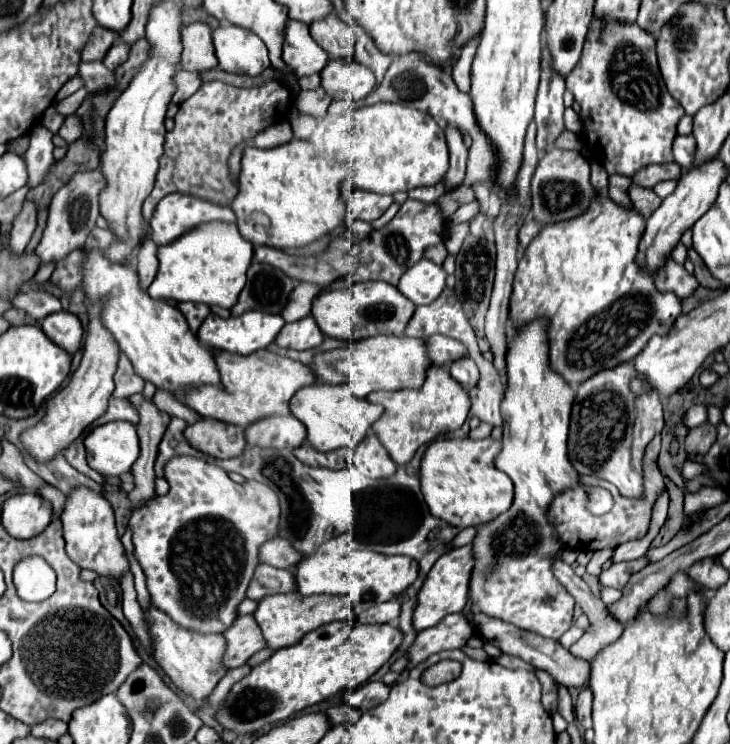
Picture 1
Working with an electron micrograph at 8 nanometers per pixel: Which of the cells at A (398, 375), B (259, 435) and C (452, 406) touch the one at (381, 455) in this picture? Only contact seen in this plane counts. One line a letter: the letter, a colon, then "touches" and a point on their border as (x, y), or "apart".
A: apart
B: apart
C: touches (384, 446)

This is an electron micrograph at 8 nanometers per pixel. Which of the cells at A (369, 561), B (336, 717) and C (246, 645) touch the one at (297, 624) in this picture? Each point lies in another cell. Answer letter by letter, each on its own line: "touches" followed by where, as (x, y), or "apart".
A: touches (313, 594)
B: apart
C: touches (260, 629)

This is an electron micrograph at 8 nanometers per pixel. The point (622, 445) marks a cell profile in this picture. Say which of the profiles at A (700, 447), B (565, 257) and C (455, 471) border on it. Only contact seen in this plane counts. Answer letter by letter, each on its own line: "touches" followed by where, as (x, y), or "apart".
A: apart
B: touches (603, 370)
C: apart

